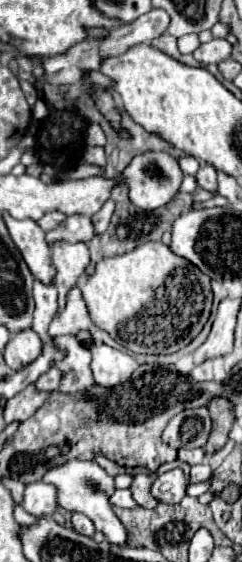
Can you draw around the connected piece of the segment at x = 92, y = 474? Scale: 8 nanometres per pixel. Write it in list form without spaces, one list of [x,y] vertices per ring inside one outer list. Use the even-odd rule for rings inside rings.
[[[69,460],[61,466],[53,466],[53,470],[47,470],[45,478],[47,484],[53,484],[57,488],[57,504],[69,512],[81,512],[85,514],[93,524],[95,530],[103,532],[107,542],[123,546],[127,542],[127,530],[119,522],[119,518],[113,514],[113,508],[109,504],[109,496],[115,492],[113,478],[95,462],[83,462],[83,460]]]

